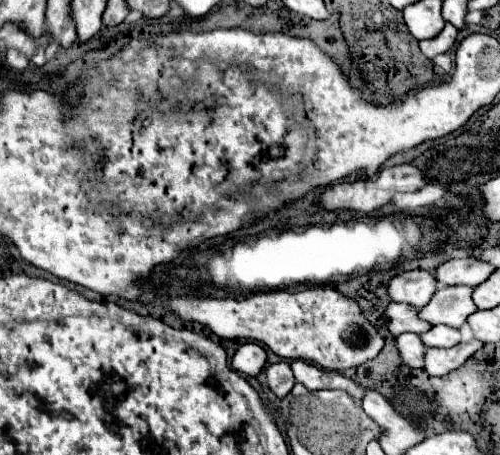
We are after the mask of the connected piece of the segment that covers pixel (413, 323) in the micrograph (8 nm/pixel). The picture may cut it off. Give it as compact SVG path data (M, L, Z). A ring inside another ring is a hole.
M389 303L383 313L383 321L389 333L395 337L401 333L425 333L427 329L431 329L431 325L417 317L417 309L411 309L403 303Z

